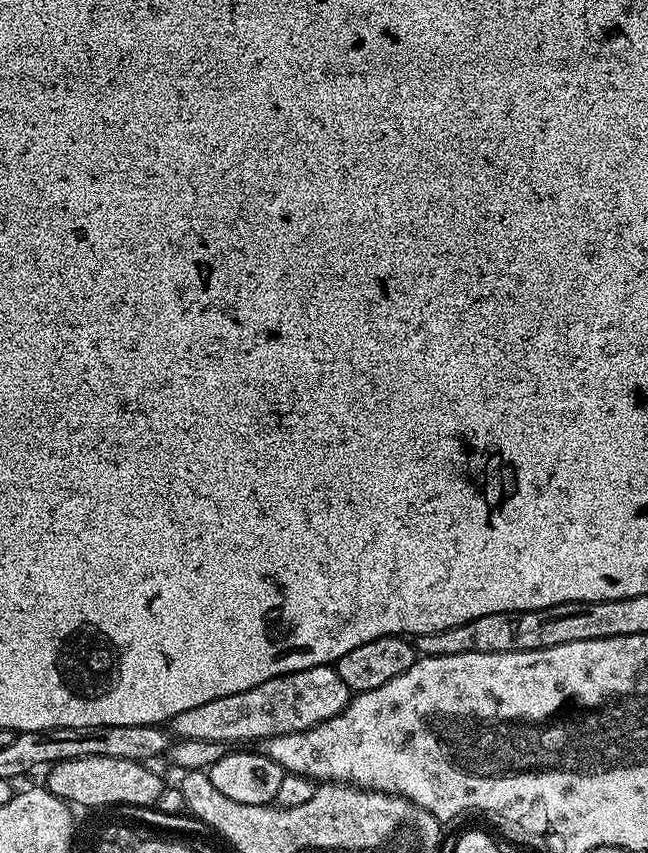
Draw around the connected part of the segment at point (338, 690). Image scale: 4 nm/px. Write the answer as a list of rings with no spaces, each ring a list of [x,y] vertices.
[[[323,664],[322,666],[314,666],[310,670],[302,670],[301,672],[291,672],[285,676],[279,676],[278,678],[270,678],[270,682],[262,682],[262,686],[254,686],[250,690],[244,690],[242,694],[228,694],[222,698],[216,698],[214,702],[206,702],[203,706],[196,706],[194,710],[184,710],[182,714],[178,714],[170,722],[170,732],[177,741],[193,740],[194,742],[218,742],[225,746],[252,746],[257,742],[263,742],[270,740],[275,736],[282,736],[286,734],[298,734],[299,732],[306,732],[311,728],[314,728],[326,722],[330,718],[334,718],[343,708],[348,707],[348,701],[350,699],[350,693],[346,682],[342,682],[342,678],[338,678],[335,667]]]

